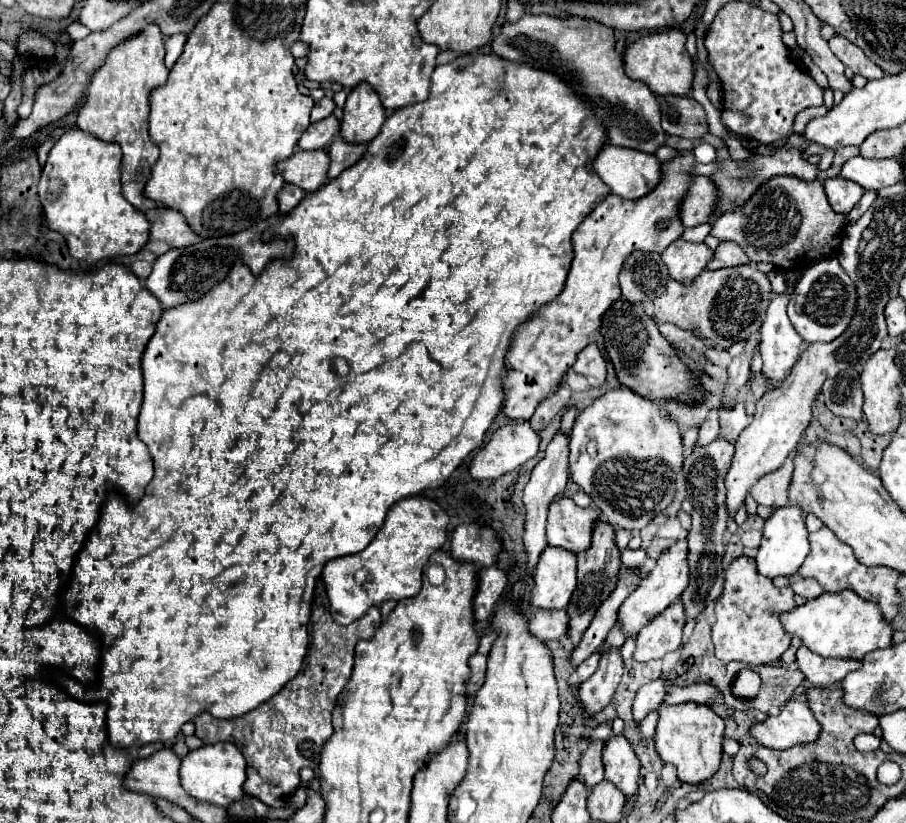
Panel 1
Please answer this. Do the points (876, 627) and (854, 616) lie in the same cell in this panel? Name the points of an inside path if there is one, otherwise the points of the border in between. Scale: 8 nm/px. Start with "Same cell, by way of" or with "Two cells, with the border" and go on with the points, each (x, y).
Same cell, by way of (864, 626)

